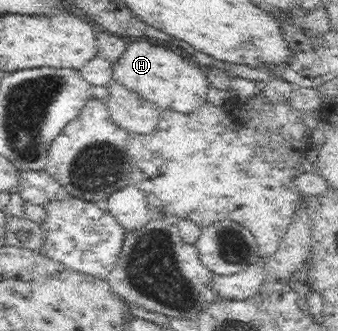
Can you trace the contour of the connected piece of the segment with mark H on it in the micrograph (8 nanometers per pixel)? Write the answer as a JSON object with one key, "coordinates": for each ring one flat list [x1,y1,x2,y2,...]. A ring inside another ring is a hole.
{"coordinates":[[136,39,127,44,121,57,113,64,112,78,164,109,190,113,208,103,206,97,210,86,206,69,202,69,194,61,190,63,170,49,152,45,148,39]]}

